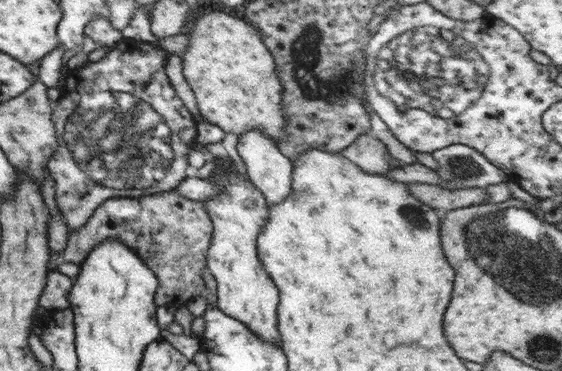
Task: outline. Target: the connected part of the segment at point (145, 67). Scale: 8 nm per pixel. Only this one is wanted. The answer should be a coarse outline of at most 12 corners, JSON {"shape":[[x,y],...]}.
{"shape":[[158,43],[68,70],[47,163],[68,231],[174,189],[197,123]]}

